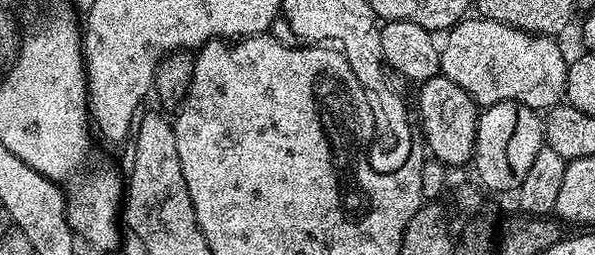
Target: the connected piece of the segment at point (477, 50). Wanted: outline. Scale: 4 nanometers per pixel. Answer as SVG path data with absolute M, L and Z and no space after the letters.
M483 16L472 17L461 18L443 35L440 74L463 88L477 107L487 108L509 97L508 74L520 74L516 78L515 97L531 110L547 111L565 97L569 59L564 58L555 37L528 34Z

